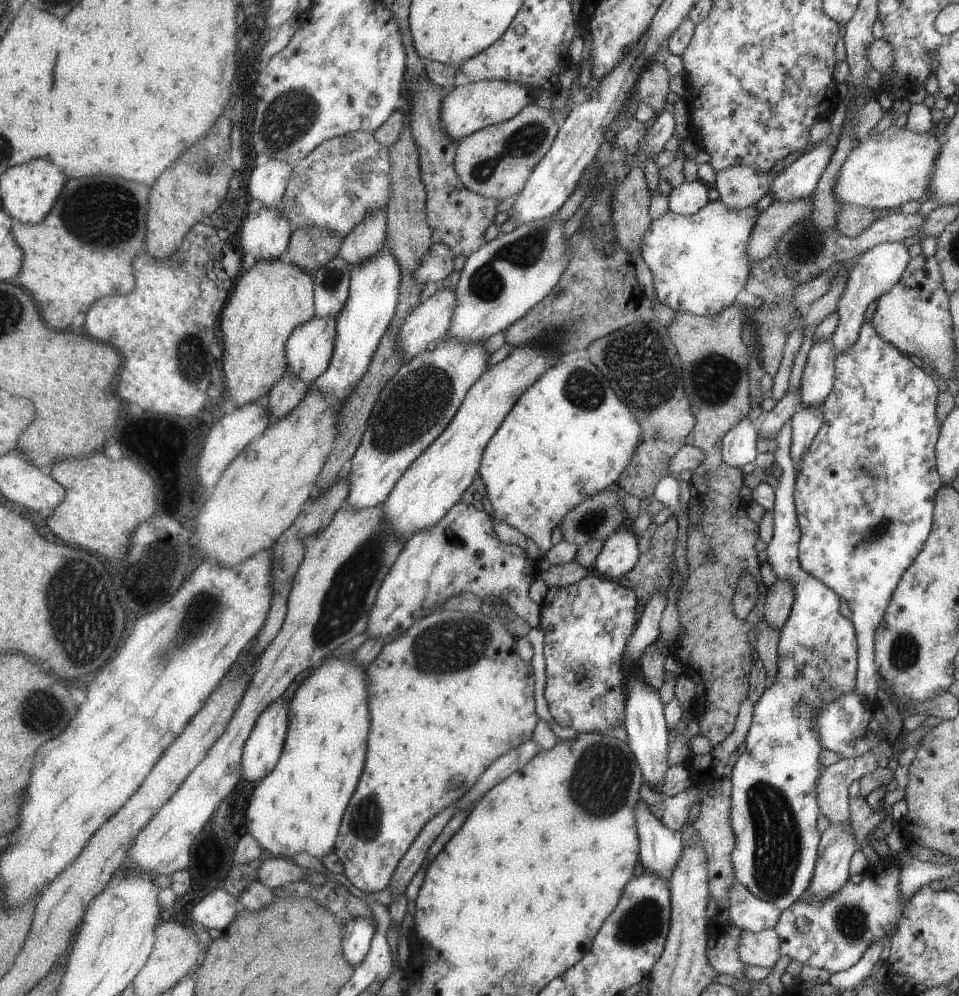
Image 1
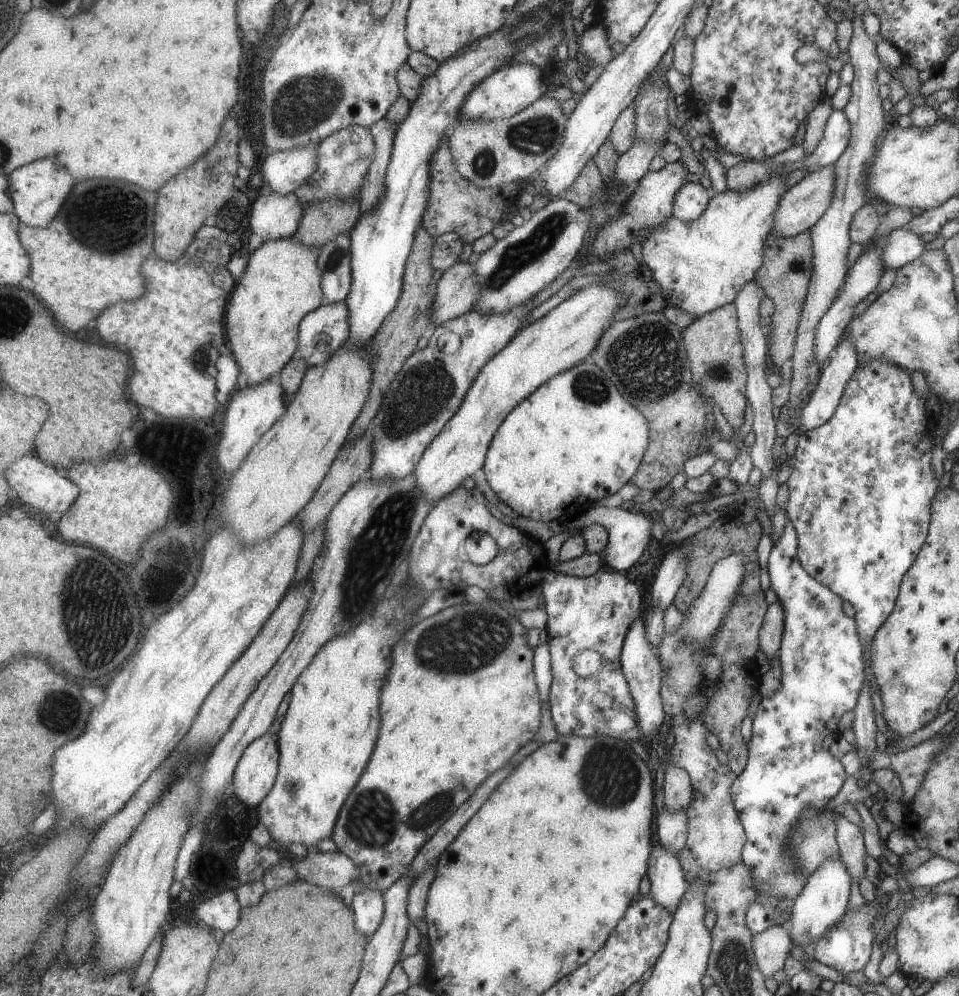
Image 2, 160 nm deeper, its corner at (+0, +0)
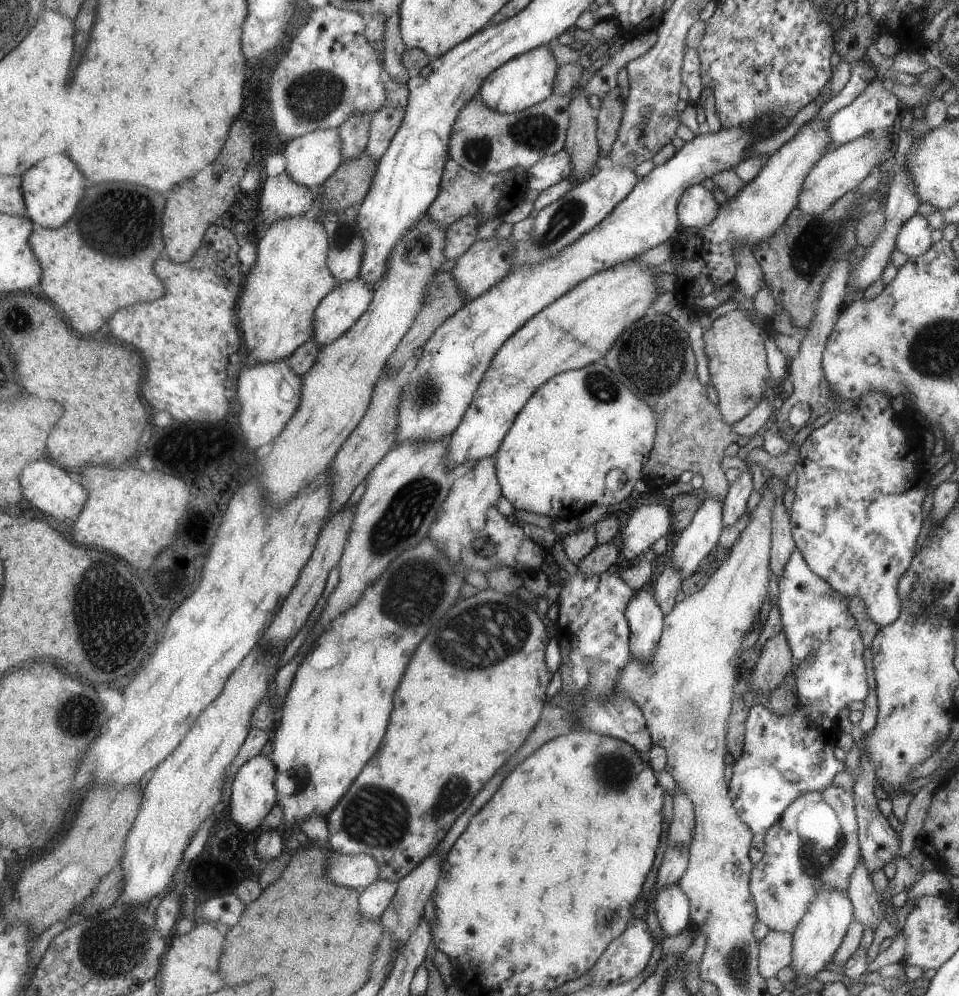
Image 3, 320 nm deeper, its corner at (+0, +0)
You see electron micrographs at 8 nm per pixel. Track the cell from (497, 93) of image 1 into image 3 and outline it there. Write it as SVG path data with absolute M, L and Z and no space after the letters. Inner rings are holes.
M549 43L524 52L493 71L483 83L478 96L492 109L502 113L518 113L547 100L554 93L560 65L555 60Z

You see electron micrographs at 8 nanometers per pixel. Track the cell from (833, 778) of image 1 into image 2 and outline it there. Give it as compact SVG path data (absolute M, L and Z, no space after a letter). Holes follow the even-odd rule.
M837 812L835 822L837 823L836 839L840 861L845 865L848 875L859 883L865 872L865 866L863 866L865 850L863 850L861 830L855 824L849 824L840 812Z

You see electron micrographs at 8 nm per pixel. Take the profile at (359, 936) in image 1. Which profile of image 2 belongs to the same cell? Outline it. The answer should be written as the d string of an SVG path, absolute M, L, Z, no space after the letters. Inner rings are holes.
M364 887L360 893L355 893L351 906L356 912L356 927L371 938L384 922L385 892Z

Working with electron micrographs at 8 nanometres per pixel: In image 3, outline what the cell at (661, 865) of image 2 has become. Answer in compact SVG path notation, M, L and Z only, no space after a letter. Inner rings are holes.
M680 885L664 887L659 891L654 908L666 935L675 936L691 928L690 898Z

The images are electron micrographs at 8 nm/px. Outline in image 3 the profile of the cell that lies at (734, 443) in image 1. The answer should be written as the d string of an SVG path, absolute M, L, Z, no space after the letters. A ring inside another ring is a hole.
M742 472L733 483L728 486L727 492L722 500L722 528L731 526L747 514L749 509L746 502L753 492L751 486L751 474Z

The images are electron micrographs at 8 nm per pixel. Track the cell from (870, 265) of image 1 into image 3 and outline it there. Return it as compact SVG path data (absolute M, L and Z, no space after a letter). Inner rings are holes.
M915 212L899 227L894 248L907 256L919 256L932 245L933 231L925 217Z

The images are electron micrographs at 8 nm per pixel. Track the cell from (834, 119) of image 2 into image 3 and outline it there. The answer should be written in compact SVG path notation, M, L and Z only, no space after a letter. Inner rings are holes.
M874 78L854 99L849 101L849 104L828 118L830 142L842 145L865 133L882 132L895 120L899 105L898 98L891 91L885 90L881 81Z

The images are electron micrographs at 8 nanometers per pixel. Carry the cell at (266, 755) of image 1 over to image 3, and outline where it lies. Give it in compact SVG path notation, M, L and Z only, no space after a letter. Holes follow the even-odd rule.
M255 755L243 764L235 774L230 796L230 814L241 828L248 832L255 828L262 828L267 815L276 807L279 800L279 792L276 787L278 770L276 764L269 756Z

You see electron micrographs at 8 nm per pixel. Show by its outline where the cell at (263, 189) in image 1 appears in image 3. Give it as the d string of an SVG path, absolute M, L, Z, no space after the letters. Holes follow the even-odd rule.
M340 127L317 129L306 135L291 140L286 146L283 156L286 159L286 170L293 180L309 185L313 190L319 190L321 185L343 164L342 138Z

